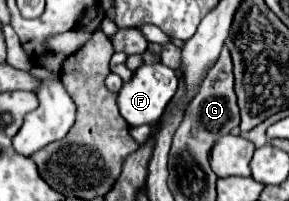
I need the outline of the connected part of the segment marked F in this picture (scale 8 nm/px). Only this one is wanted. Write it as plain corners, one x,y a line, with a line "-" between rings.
144,64
134,72
130,82
122,84
118,98
116,98
116,104
118,104
122,118
130,126
140,126
140,124
152,126
164,114
164,108
172,100
172,96
176,94
176,88
178,88
178,78
176,78
172,68
168,68
164,64

